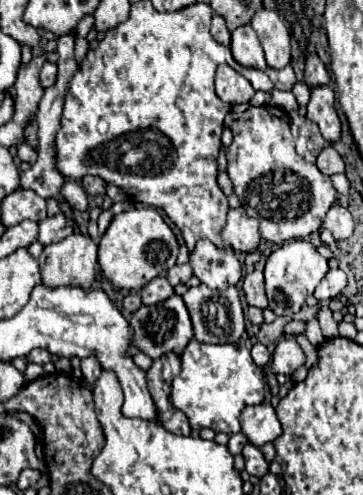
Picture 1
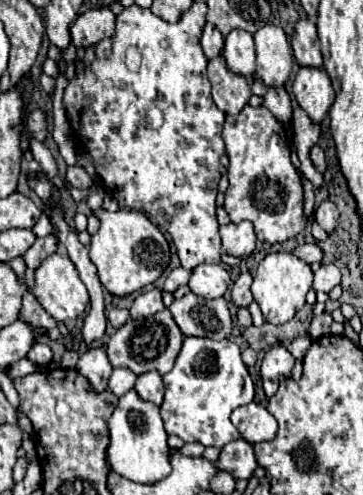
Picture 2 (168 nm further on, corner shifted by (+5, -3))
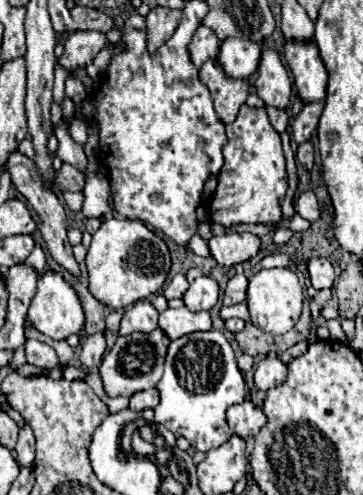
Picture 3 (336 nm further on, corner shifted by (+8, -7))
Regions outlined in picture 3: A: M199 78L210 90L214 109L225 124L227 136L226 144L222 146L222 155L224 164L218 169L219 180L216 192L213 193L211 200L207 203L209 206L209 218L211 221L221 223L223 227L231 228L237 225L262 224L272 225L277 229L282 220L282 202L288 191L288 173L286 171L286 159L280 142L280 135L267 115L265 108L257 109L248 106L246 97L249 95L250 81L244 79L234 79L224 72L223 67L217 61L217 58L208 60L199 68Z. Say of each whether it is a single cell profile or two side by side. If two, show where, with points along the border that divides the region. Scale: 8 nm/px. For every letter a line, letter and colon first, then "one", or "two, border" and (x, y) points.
A: two, border (244, 104), (238, 110), (236, 118), (225, 124)

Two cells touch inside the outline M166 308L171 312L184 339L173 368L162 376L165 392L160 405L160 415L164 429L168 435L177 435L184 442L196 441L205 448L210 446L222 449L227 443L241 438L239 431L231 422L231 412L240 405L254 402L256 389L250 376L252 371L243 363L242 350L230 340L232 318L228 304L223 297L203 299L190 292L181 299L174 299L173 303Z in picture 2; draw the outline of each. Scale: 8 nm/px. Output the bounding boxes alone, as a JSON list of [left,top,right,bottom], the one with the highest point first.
[[166,292,232,340],[160,336,255,448]]

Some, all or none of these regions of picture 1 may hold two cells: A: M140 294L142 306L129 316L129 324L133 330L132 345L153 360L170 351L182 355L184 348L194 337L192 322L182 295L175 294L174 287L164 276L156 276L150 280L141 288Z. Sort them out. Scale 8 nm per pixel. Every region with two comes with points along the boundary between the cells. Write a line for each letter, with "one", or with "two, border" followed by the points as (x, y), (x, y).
A: two, border (174, 294), (157, 303), (142, 305)

